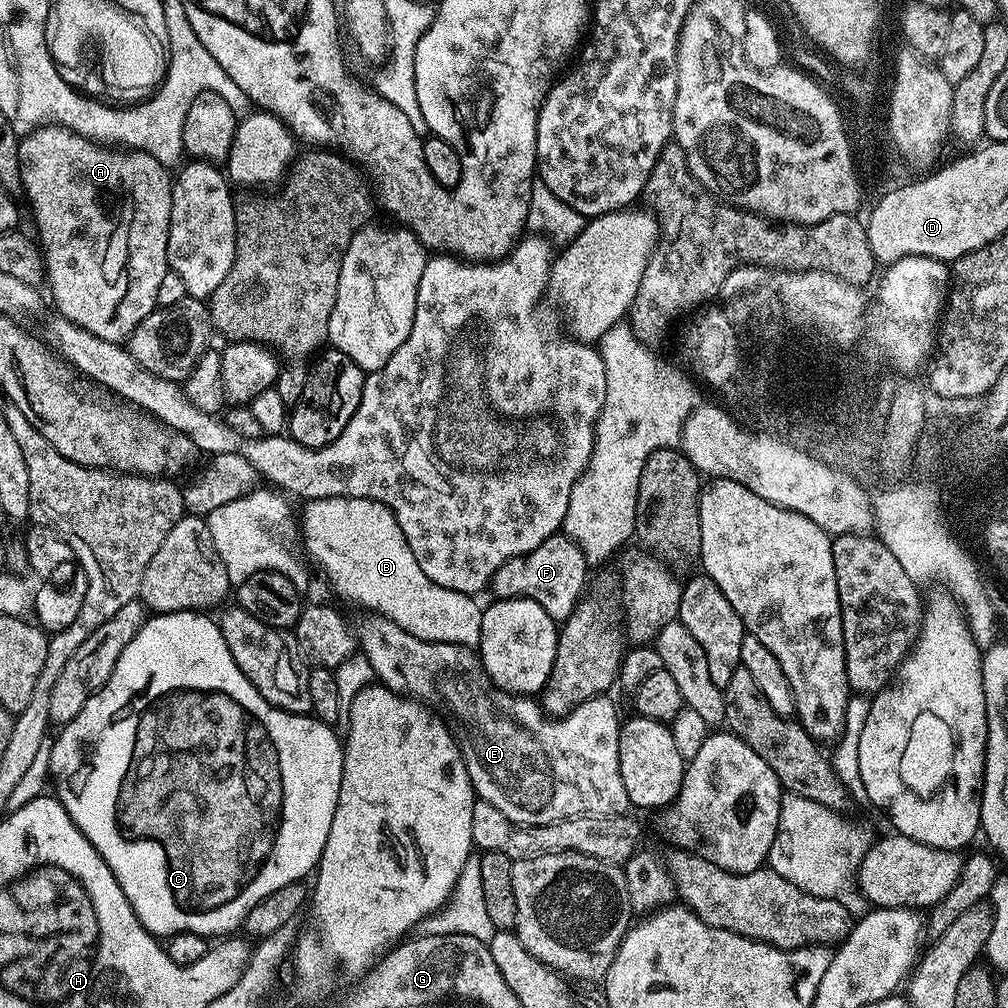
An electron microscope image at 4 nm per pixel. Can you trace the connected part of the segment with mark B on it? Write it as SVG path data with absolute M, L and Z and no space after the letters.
M335 496L334 498L318 498L317 500L309 500L303 505L304 507L304 544L308 547L309 552L320 562L321 566L328 571L332 578L333 584L342 595L364 605L368 606L373 613L386 617L387 620L394 621L398 626L402 626L402 630L406 630L410 634L414 634L414 638L422 638L430 642L442 642L443 644L460 644L464 648L475 649L480 642L480 636L476 632L477 626L482 626L482 608L476 605L477 597L467 592L455 592L454 590L446 590L442 586L438 586L430 578L426 578L426 574L422 570L422 566L418 562L418 558L414 558L414 554L410 550L410 546L406 542L406 538L402 534L402 526L398 526L396 516L382 502L377 500L367 500L366 498L354 498L353 496Z

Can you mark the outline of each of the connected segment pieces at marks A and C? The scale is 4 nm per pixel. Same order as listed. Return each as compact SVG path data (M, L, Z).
M55 122L47 126L37 126L20 141L20 169L24 183L24 196L32 203L36 211L36 228L40 231L39 243L42 245L44 267L46 269L47 287L52 287L52 300L63 319L76 324L82 330L102 338L106 342L115 344L127 341L143 320L150 313L155 312L158 305L158 285L170 270L168 267L168 231L170 230L170 206L172 205L173 177L169 169L158 158L143 150L121 150L116 146L105 146L100 142L93 142L87 136L80 136L77 132L63 127Z
M168 610L165 616L145 619L130 646L122 650L108 681L88 699L82 710L78 710L71 722L57 731L60 733L48 756L48 768L56 783L56 799L80 827L81 834L98 850L106 866L110 866L118 886L122 886L134 914L140 919L140 925L157 938L167 938L178 932L193 932L209 938L227 937L243 925L250 910L254 910L262 898L274 894L274 890L282 890L282 886L303 881L304 875L319 865L342 786L344 745L341 737L336 737L337 729L311 714L284 712L266 702L246 674L238 670L226 646L226 638L222 638L219 623L208 616L211 615L196 610Z

